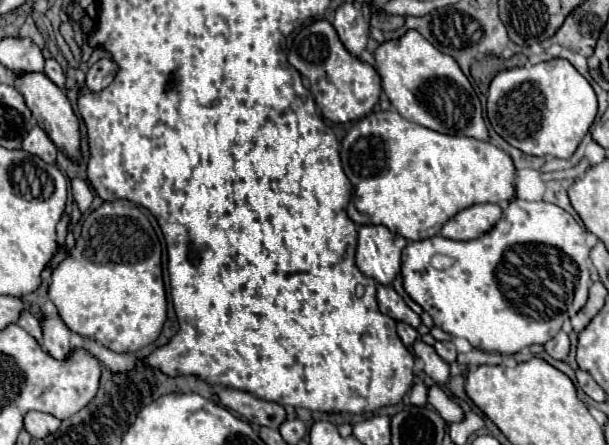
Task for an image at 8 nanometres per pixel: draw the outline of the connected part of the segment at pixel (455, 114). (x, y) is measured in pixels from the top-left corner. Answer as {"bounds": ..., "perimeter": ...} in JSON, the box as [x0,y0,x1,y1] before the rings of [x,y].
{"bounds":[375,30,489,140],"perimeter":[[[409,30],[401,40],[379,44],[375,50],[375,64],[383,80],[383,92],[401,116],[441,134],[463,134],[477,140],[489,140],[481,102],[471,82],[451,56],[439,52],[419,32]]]}

